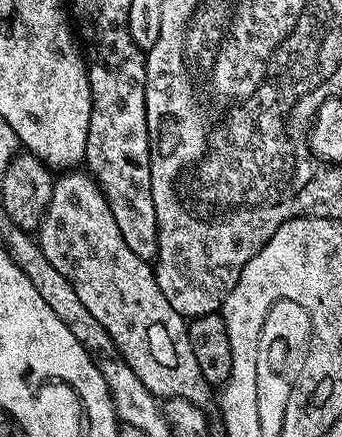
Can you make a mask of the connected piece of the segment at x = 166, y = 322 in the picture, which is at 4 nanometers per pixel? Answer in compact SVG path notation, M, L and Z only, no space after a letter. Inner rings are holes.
M91 175L80 177L68 193L68 185L57 180L52 187L48 214L38 230L40 250L66 275L86 303L90 315L102 323L110 335L115 352L146 383L157 399L181 397L204 407L214 397L213 386L202 379L194 347L190 347L185 318L162 295L153 266L138 259L122 240L114 211L106 203L104 192ZM80 197L80 201L78 200ZM76 229L84 229L79 233Z

